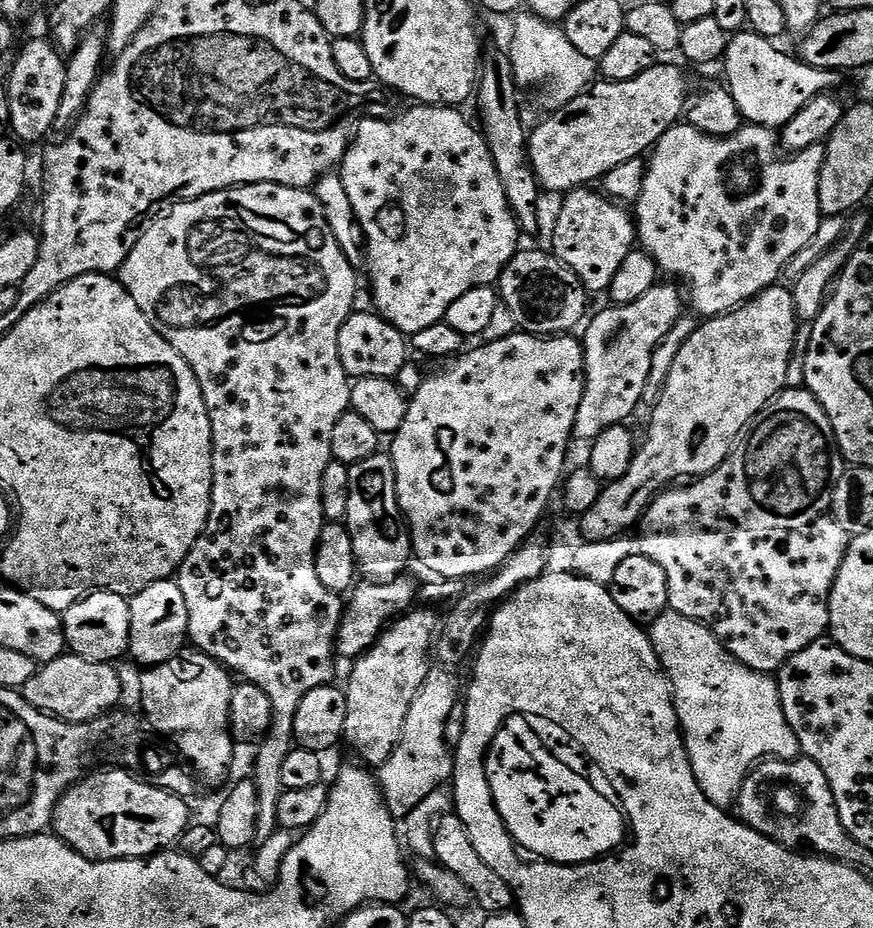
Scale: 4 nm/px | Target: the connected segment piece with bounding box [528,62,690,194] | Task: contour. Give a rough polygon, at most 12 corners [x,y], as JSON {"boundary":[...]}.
{"boundary":[[658,62],[593,83],[528,138],[545,193],[603,181],[685,115]]}

